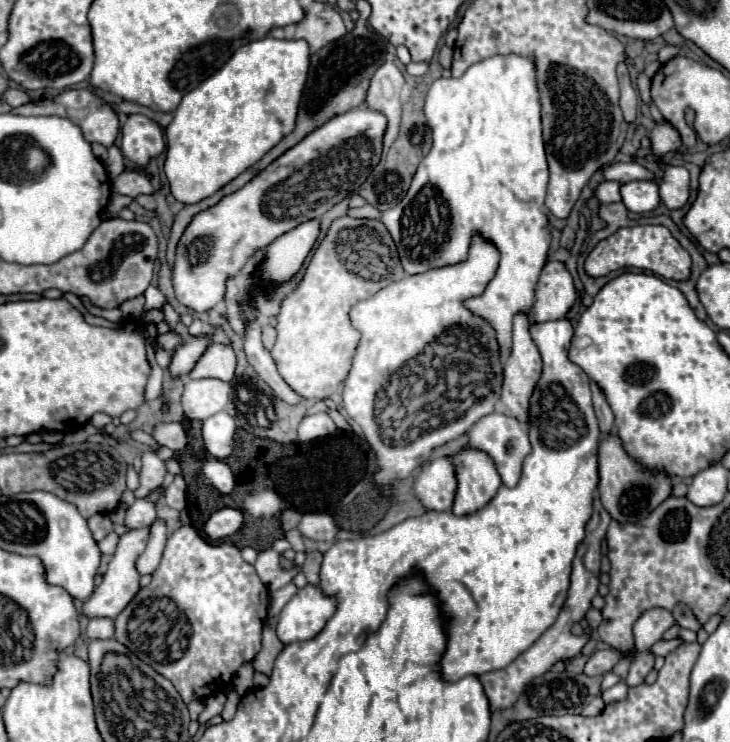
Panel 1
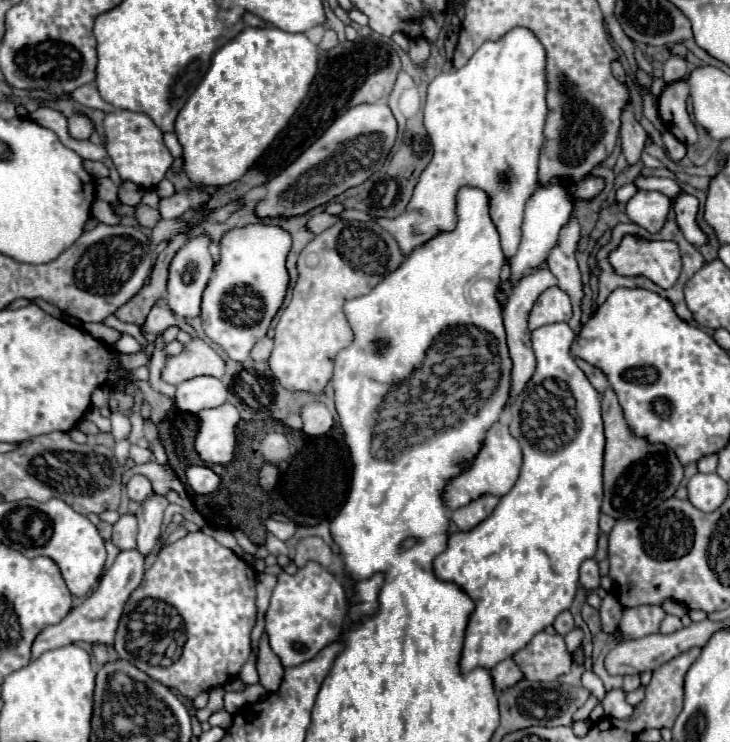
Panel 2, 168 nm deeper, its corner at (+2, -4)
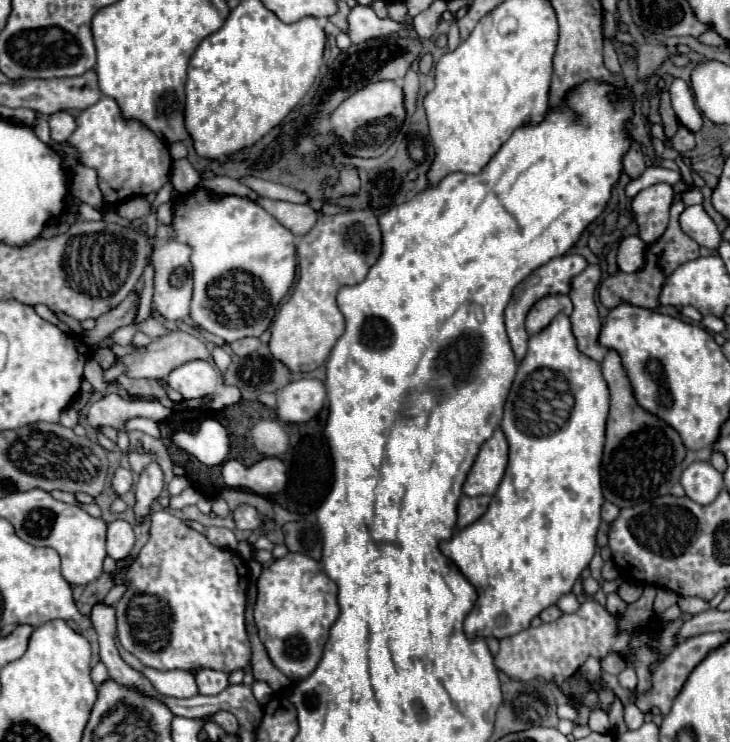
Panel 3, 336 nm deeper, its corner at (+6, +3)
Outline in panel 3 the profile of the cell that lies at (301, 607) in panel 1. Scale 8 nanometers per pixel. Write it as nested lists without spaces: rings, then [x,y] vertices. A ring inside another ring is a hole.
[[[288,553],[262,571],[258,579],[254,621],[272,663],[288,679],[300,681],[316,669],[338,615],[336,583],[324,573],[322,563],[312,557],[304,553]]]

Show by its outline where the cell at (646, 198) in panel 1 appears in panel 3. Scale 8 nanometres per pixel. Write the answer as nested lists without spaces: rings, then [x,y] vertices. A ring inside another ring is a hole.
[[[656,183],[648,189],[642,189],[632,199],[632,211],[638,223],[638,235],[644,243],[654,243],[668,225],[668,209],[672,203],[674,191],[668,183]]]

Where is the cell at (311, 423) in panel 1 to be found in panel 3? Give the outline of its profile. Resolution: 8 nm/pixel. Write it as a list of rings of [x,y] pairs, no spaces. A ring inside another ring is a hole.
[[[300,379],[288,383],[276,393],[278,397],[278,417],[286,423],[306,423],[316,417],[326,399],[324,383],[318,379]]]

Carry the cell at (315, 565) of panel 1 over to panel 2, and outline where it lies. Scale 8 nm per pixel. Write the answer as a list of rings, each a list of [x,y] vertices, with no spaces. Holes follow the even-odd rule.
[[[310,536],[310,538],[302,538],[302,540],[298,542],[298,546],[296,546],[296,556],[294,556],[294,564],[296,564],[298,568],[302,568],[306,562],[314,560],[314,562],[322,564],[324,568],[328,568],[328,566],[332,564],[332,558],[334,558],[334,554],[332,554],[330,546],[328,546],[322,538]]]

